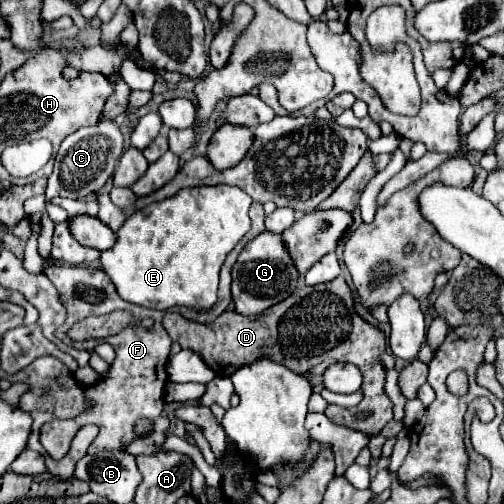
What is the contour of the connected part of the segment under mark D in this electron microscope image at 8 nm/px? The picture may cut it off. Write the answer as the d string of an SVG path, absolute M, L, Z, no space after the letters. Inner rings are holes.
M343 276L327 284L297 288L289 298L271 306L259 316L241 316L237 312L227 310L219 318L215 318L213 324L205 326L199 322L185 320L175 312L165 312L161 324L173 342L179 342L181 348L197 352L217 376L231 376L237 368L251 364L263 356L273 362L285 364L289 370L299 374L307 374L309 368L323 362L325 358L355 364L363 376L361 385L363 400L353 408L327 404L325 408L327 418L339 426L365 432L367 436L379 434L381 428L389 420L393 420L393 404L383 390L385 368L379 360L379 356L387 348L385 332L369 324L355 312L351 288L347 286ZM301 344L303 344L303 358L301 358ZM327 344L335 344L335 346L327 350L323 348ZM361 410L369 410L371 416L365 420L355 418L355 414Z

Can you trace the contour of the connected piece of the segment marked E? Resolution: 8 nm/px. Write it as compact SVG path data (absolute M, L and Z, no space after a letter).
M201 186L201 188L183 188L175 196L151 202L149 206L133 212L125 224L117 232L117 244L101 252L103 272L111 278L117 288L117 294L145 308L167 310L171 306L185 306L195 312L211 312L217 302L217 286L219 286L219 270L227 258L227 254L237 246L237 242L251 228L249 220L249 194L235 186Z

